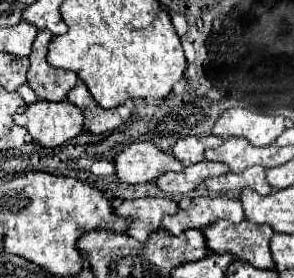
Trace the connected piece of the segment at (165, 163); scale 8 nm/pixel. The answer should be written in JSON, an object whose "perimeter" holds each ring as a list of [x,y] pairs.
{"perimeter":[[[135,142],[113,156],[115,176],[125,184],[155,182],[163,172],[181,172],[185,166],[151,142]]]}

